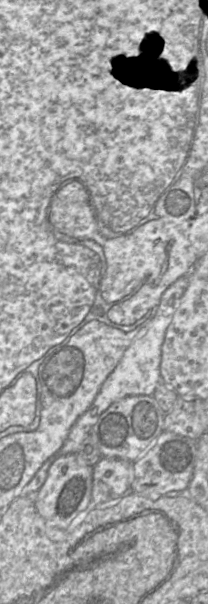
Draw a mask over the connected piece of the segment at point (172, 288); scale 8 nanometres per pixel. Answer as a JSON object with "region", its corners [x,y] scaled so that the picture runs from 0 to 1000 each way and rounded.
{"region":[[[875,455],[822,469],[774,488],[764,503],[736,523],[697,535],[649,556],[625,573],[596,583],[587,593],[490,636],[433,674],[375,690],[351,702],[298,740],[236,757],[188,775],[144,798],[111,808],[106,820],[173,820],[212,801],[245,768],[284,757],[322,752],[365,752],[404,727],[433,719],[442,707],[471,697],[481,687],[548,666],[615,657],[663,654],[736,654],[755,637],[774,632],[769,599],[779,571],[813,536],[885,488],[909,469],[909,459]]]}

